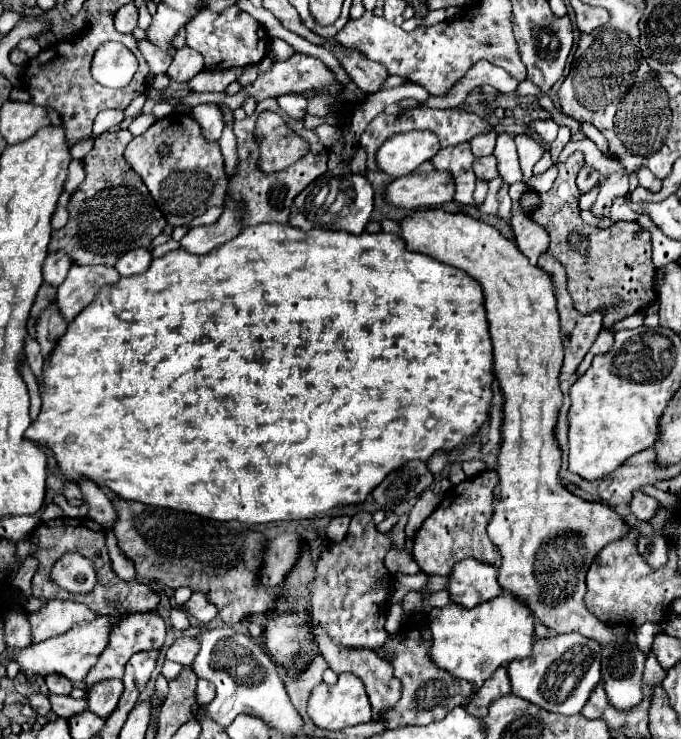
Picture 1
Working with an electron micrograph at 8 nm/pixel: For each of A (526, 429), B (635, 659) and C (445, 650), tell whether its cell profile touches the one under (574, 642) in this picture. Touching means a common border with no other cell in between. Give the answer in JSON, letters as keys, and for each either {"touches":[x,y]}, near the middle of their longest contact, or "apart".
{"A":{"touches":[578,633]},"B":{"touches":[600,663]},"C":{"touches":[523,657]}}

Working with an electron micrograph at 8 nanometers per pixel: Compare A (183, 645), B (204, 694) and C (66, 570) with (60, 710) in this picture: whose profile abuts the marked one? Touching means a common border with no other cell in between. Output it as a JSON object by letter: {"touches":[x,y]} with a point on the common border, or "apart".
{"A":"apart","B":"apart","C":"apart"}

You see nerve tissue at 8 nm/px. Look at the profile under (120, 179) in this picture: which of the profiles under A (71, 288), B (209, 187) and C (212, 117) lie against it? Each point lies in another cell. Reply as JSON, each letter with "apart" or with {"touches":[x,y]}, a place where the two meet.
{"A":{"touches":[93,264]},"B":{"touches":[143,182]},"C":"apart"}

